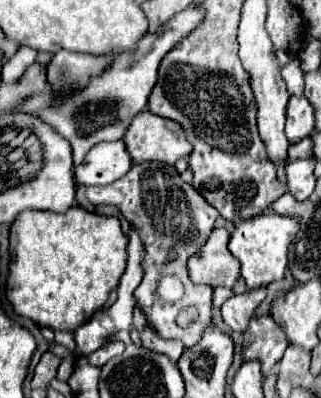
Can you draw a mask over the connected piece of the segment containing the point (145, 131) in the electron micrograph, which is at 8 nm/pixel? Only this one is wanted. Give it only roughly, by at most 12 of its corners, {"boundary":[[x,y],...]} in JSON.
{"boundary":[[148,109],[132,119],[124,145],[134,163],[174,165],[192,145],[176,121]]}

